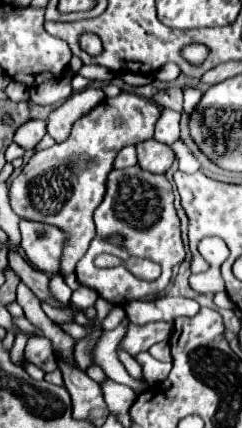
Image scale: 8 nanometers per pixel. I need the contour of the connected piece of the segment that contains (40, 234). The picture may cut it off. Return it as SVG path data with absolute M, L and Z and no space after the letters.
M21 221L19 229L23 237L21 247L25 249L29 263L43 273L57 273L67 235L53 225L43 225L35 221Z

